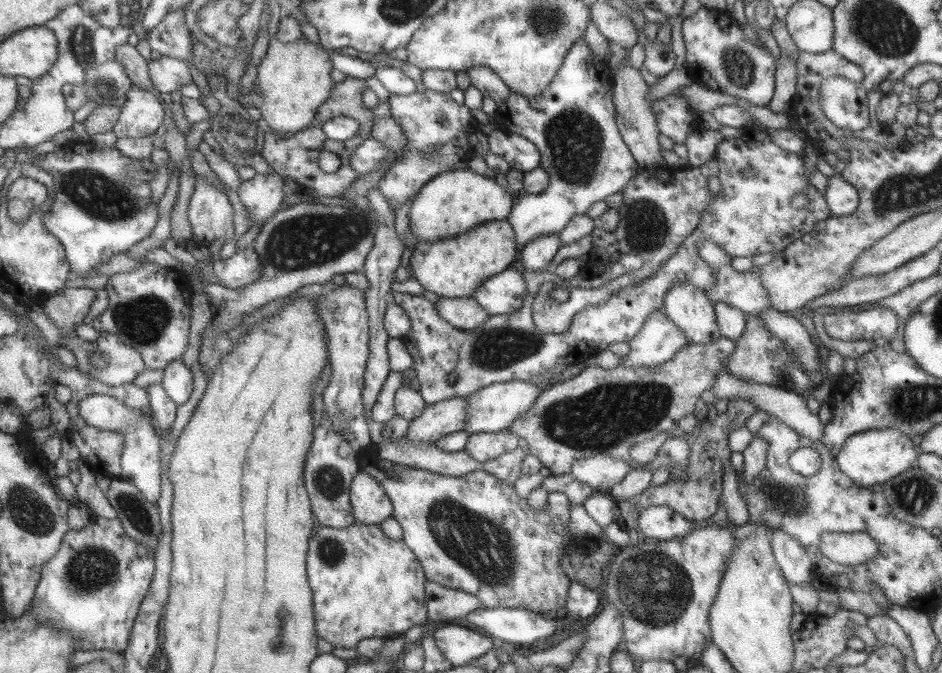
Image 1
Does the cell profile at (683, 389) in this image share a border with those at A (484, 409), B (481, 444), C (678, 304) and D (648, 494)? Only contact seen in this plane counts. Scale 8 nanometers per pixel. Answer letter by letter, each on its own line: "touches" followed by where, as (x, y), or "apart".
A: touches (526, 409)
B: touches (513, 433)
C: touches (703, 343)
D: touches (647, 439)

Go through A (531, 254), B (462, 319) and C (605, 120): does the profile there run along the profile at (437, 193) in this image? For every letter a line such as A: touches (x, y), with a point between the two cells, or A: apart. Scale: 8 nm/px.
A: apart
B: apart
C: touches (508, 212)

